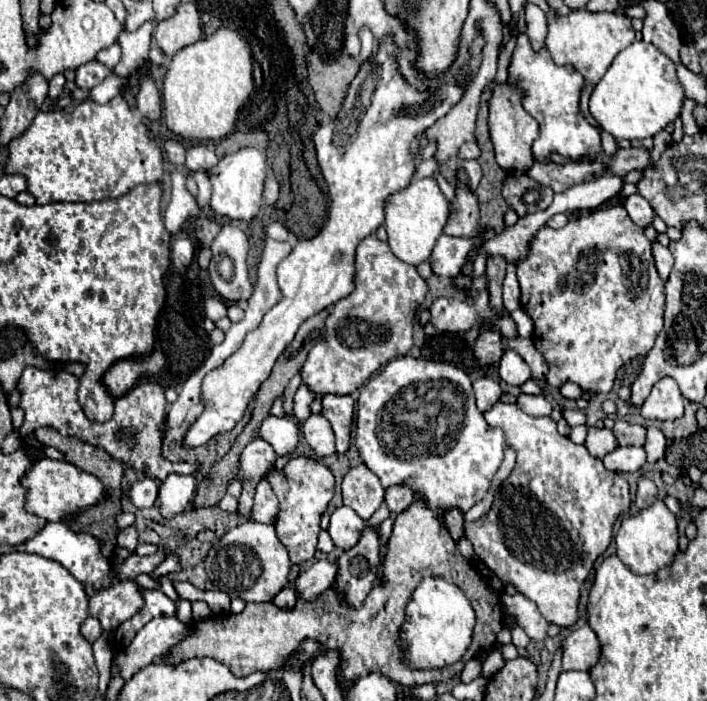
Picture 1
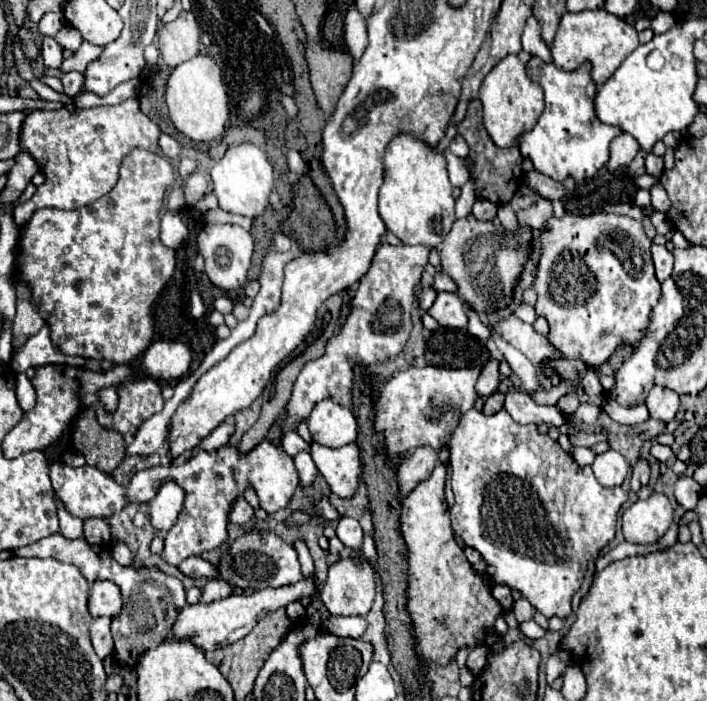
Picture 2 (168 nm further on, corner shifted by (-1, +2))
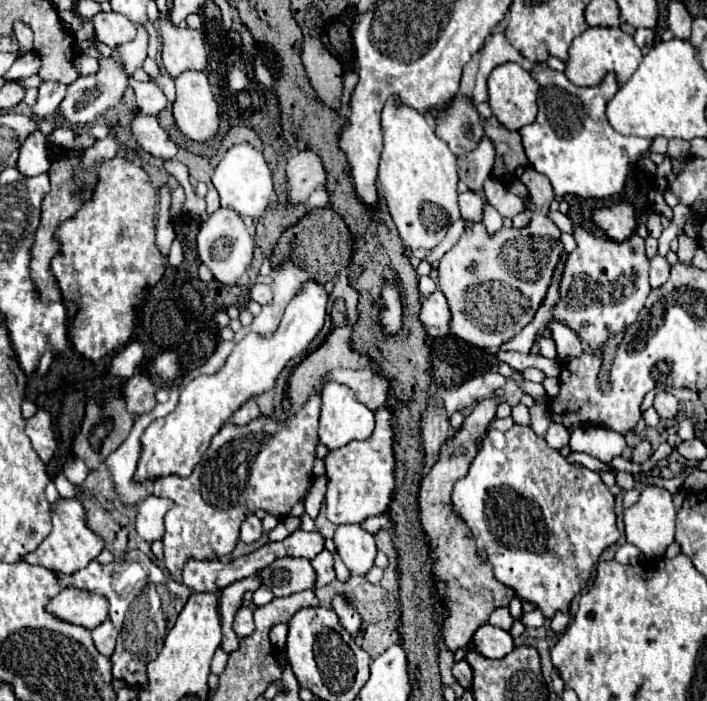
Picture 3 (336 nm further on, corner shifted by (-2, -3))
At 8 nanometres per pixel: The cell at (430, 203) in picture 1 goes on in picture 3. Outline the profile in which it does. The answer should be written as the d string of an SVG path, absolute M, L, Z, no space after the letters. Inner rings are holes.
M390 98L382 112L384 150L380 156L380 194L408 248L434 248L448 232L450 224L460 218L458 212L458 174L456 156L446 142L436 136L436 123L430 112L420 114L408 106L396 106ZM424 208L424 218L422 218Z

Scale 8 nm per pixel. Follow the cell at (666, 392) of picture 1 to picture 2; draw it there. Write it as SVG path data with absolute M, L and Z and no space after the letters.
M655 385L651 391L649 391L649 397L645 401L645 405L649 407L649 413L653 419L657 421L671 421L675 415L677 415L677 409L679 409L679 395L667 387L659 387Z

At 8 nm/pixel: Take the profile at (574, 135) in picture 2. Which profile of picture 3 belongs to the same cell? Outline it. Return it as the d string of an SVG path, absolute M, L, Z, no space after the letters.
M544 62L534 64L530 74L540 84L538 118L534 124L520 128L520 136L532 168L550 178L556 196L618 196L632 170L632 164L646 156L652 142L638 136L622 136L608 124L604 108L618 90L614 74L606 74L598 86L590 88L574 86L562 72L548 68Z

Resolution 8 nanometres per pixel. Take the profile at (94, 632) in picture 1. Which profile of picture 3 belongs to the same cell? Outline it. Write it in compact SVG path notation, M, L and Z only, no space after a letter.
M104 620L100 626L96 626L96 628L92 630L92 638L94 638L96 650L98 650L102 656L106 656L106 658L110 658L112 652L114 652L116 636L118 636L118 634L116 634L116 630L114 630L114 626L112 626L110 620Z

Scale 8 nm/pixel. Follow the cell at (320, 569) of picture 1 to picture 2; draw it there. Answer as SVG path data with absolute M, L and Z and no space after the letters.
M305 577L303 581L299 581L295 585L285 585L279 589L261 589L261 591L255 591L253 595L231 595L223 601L187 605L179 613L169 637L179 637L179 639L189 637L203 651L215 651L215 649L227 647L227 645L243 639L257 625L257 621L263 619L267 613L273 613L275 609L285 607L287 603L297 601L297 599L307 597L307 595L315 597L315 583L311 577Z

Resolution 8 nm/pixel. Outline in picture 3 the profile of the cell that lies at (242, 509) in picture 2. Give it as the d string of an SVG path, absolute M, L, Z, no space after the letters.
M248 514L248 518L242 522L242 528L240 528L240 540L246 544L252 544L260 538L260 534L262 534L262 522L254 514Z

